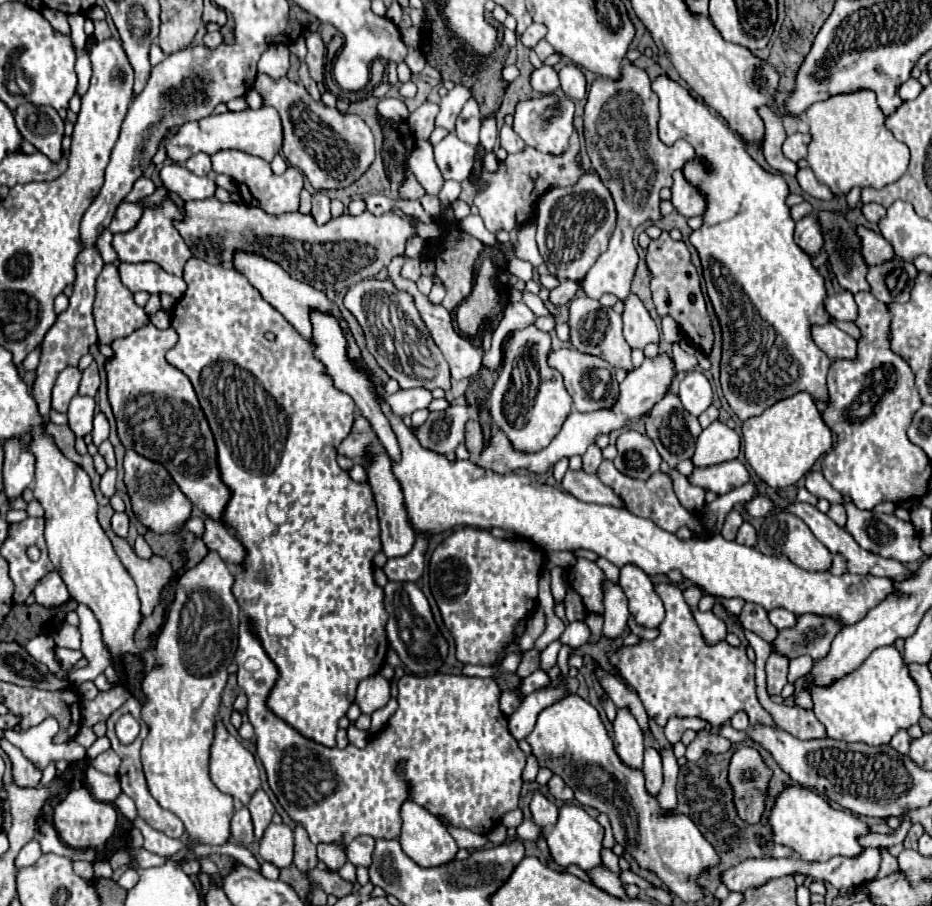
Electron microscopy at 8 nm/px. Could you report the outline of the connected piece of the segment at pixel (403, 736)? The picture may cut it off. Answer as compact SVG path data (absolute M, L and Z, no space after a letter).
M246 616L240 620L236 664L238 686L248 696L248 720L256 732L256 752L266 768L268 784L282 808L296 824L302 824L306 828L314 844L340 842L346 848L350 840L362 834L398 840L402 828L400 808L406 800L420 804L436 818L444 818L450 826L466 828L476 834L488 834L496 826L496 818L500 822L506 812L518 808L526 754L508 732L508 720L498 704L500 688L492 678L404 674L398 680L398 710L384 724L384 730L374 734L368 740L366 748L348 744L344 750L340 750L326 748L324 744L304 738L298 730L294 730L288 722L278 718L268 708L266 700L278 680L278 668L268 658L258 636L252 630L252 620Z

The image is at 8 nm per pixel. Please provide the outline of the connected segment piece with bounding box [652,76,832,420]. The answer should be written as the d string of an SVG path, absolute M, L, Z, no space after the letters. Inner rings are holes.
M658 76L652 82L652 90L660 98L660 140L670 146L678 138L684 138L694 146L696 158L684 166L684 174L708 200L704 224L692 232L690 244L700 254L708 296L722 328L720 384L724 398L740 420L760 416L778 400L790 398L798 392L808 392L814 402L828 402L830 396L826 388L826 374L832 360L814 344L810 332L812 326L828 324L832 320L824 308L826 282L818 268L812 264L812 258L794 242L796 224L790 216L790 206L786 204L790 194L786 180L782 174L766 172L746 152L740 136L732 132L718 116L714 116L702 102L692 98L690 92L680 84L668 76ZM700 160L710 160L712 170L706 172Z

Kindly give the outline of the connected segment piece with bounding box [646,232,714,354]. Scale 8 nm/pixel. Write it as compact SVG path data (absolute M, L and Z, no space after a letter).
M662 232L662 236L658 240L652 240L652 244L648 246L646 262L652 272L650 288L652 288L652 298L654 298L658 314L660 316L668 314L674 320L678 320L678 324L682 326L682 334L694 346L698 346L700 350L708 354L712 350L714 334L712 334L710 318L706 312L706 300L700 290L700 278L698 278L696 268L692 266L688 246L684 242L674 242L668 232Z

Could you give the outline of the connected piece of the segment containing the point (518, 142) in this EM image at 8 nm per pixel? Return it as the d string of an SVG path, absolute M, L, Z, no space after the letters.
M504 126L500 130L500 146L508 152L508 154L516 154L516 152L522 152L526 148L524 140L510 128L510 126Z

